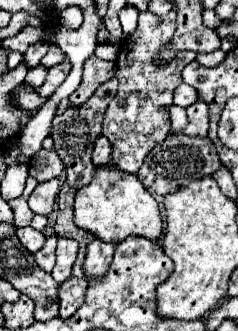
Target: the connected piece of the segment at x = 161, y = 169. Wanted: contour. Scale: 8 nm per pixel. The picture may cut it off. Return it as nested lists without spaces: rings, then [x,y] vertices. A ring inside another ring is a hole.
[[[170,134],[162,144],[156,144],[152,152],[148,152],[136,176],[152,194],[166,196],[170,192],[176,192],[176,188],[182,188],[190,180],[200,180],[206,174],[214,174],[220,166],[222,164],[216,154],[216,146],[210,142],[208,136]]]

